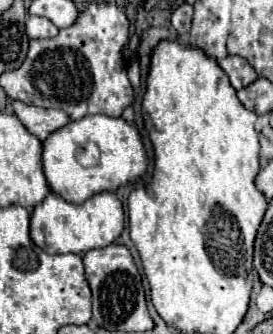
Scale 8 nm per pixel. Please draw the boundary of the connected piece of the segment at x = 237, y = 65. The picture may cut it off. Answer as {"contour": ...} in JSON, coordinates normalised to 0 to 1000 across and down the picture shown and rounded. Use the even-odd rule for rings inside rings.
{"contour":[[[839,165],[832,177],[802,183],[802,195],[832,213],[832,225],[839,225],[839,237],[846,237],[846,254],[853,254],[861,266],[905,260],[905,254],[919,254],[927,243],[941,243],[934,207],[927,207],[890,171]]]}

